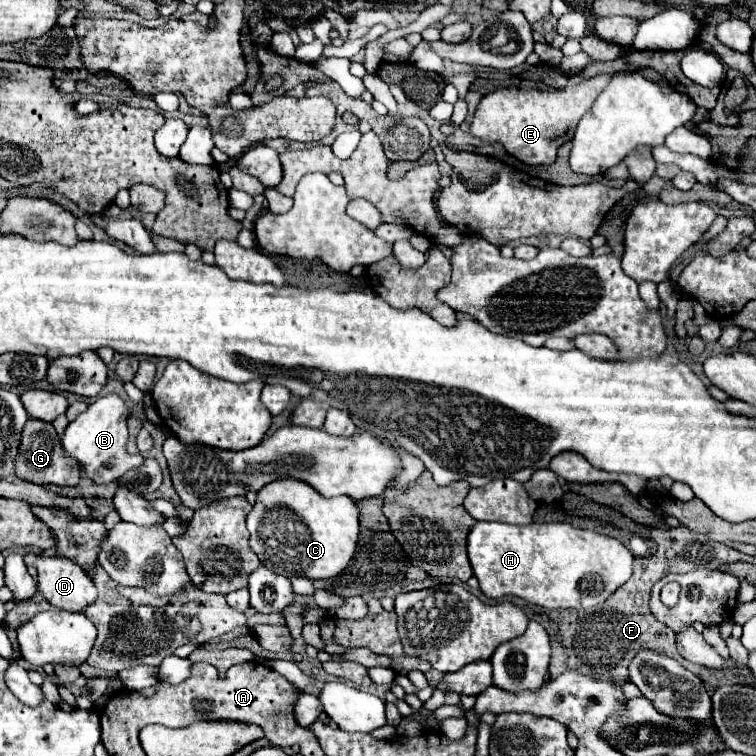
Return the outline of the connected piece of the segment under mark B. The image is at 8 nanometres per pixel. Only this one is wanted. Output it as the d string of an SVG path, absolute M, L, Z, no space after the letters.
M105 395L89 405L87 411L83 411L75 421L71 421L61 437L63 453L71 459L75 459L85 475L97 483L107 485L111 481L117 481L125 471L135 469L141 465L141 455L129 455L127 445L127 415L129 409L125 401L117 395Z

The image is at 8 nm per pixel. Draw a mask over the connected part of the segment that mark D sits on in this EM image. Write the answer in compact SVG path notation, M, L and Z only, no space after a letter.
M31 551L25 557L27 565L37 565L37 585L41 595L57 609L63 611L71 611L71 613L83 613L87 609L87 605L91 605L97 597L97 589L91 581L91 577L73 561L67 561L63 557L39 557L35 551Z

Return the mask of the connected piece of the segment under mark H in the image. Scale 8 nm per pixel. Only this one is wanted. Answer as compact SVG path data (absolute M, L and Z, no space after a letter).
M479 521L467 537L469 561L485 597L499 599L505 595L521 597L547 609L589 609L603 603L617 587L631 577L631 551L613 537L577 529L569 523L529 523L525 527L507 523Z

